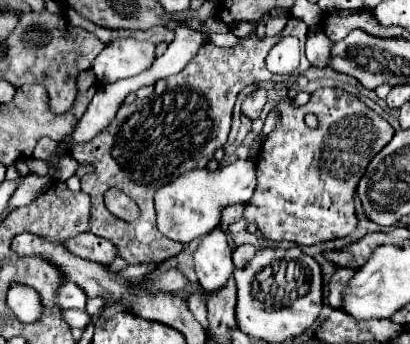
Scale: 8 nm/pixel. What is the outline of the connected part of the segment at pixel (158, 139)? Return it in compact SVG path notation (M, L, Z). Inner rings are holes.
M254 31L248 37L242 37L234 47L216 47L208 43L184 71L176 77L160 79L154 93L148 99L136 99L132 105L122 105L110 123L96 139L88 143L70 145L68 155L74 157L80 165L94 165L96 169L80 179L82 191L92 199L92 217L90 233L104 237L114 243L116 255L122 257L128 265L136 263L162 263L168 257L180 253L184 245L168 241L156 229L156 211L154 211L154 193L158 187L170 181L170 175L178 177L184 171L206 167L214 157L214 151L226 145L226 137L232 121L232 107L236 95L256 81L290 81L290 77L272 75L266 69L266 55L280 37L258 37ZM116 187L136 201L140 207L140 217L136 223L120 221L118 217L106 213L104 193Z

